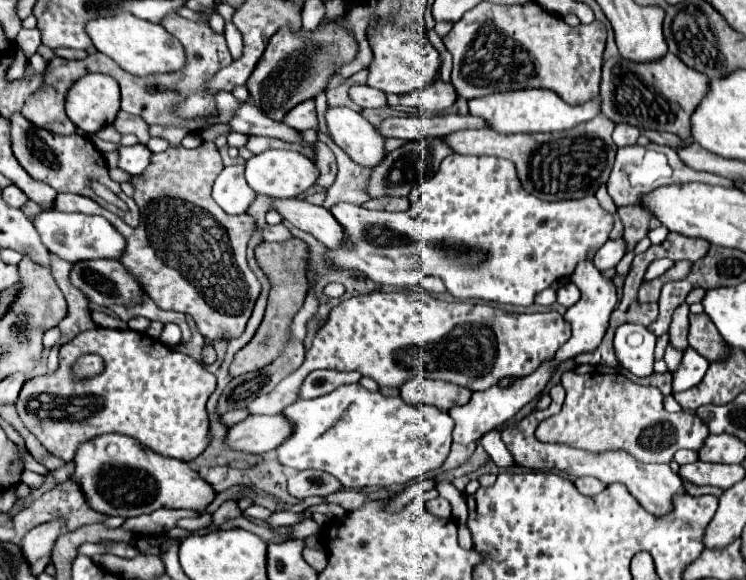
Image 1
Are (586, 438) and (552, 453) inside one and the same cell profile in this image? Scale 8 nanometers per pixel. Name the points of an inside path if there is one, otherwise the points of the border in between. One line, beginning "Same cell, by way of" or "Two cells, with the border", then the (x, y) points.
Two cells, with the border (549, 417), (535, 431), (536, 438), (542, 442), (567, 444), (579, 449), (589, 450), (590, 452), (624, 450)

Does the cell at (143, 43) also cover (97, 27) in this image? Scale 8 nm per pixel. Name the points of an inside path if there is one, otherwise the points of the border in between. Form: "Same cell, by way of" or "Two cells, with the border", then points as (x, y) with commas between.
Same cell, by way of (119, 38)

